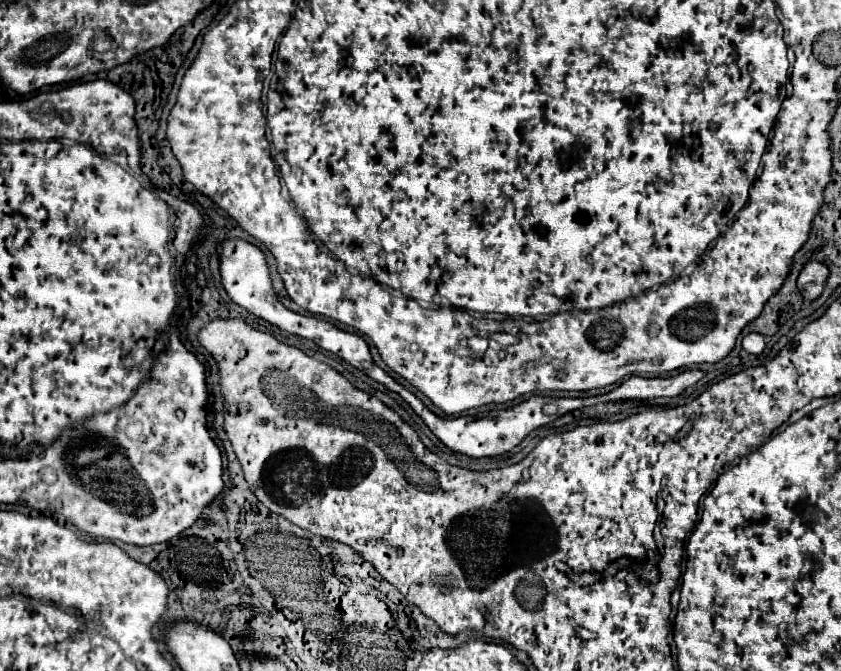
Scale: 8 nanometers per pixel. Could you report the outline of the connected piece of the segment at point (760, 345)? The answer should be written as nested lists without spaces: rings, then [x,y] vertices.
[[[748,333],[744,337],[744,349],[748,353],[762,353],[762,349],[764,349],[764,337],[760,333]]]

